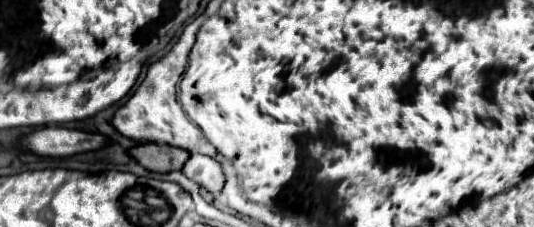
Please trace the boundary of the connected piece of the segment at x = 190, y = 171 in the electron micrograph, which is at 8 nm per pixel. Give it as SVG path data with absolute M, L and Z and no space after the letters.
M190 155L190 159L182 167L182 173L194 183L206 187L212 195L218 195L224 183L222 167L216 165L216 161L208 159L206 155Z

